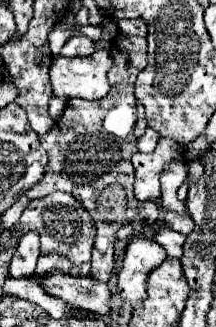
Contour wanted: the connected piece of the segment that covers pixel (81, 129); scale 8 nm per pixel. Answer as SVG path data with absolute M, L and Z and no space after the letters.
M142 19L118 21L118 35L112 41L110 55L114 65L108 71L110 93L98 101L84 101L76 97L66 103L66 109L56 119L52 129L40 137L42 147L48 151L46 173L42 181L32 187L32 191L24 193L24 197L32 201L54 191L68 191L90 211L96 225L90 275L98 281L108 281L112 275L116 231L130 225L138 215L138 199L134 197L136 173L132 171L130 157L138 151L134 137L134 81L146 67L146 23Z

